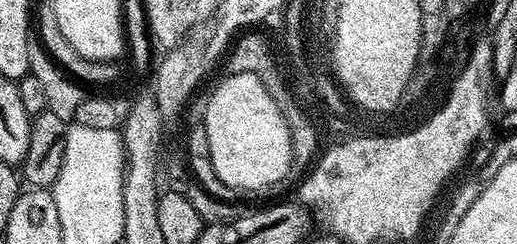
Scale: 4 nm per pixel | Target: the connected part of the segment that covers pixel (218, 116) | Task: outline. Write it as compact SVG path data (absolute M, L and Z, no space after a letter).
M228 74L204 106L202 125L210 160L222 184L237 192L276 186L293 169L291 136L275 101L253 74Z

